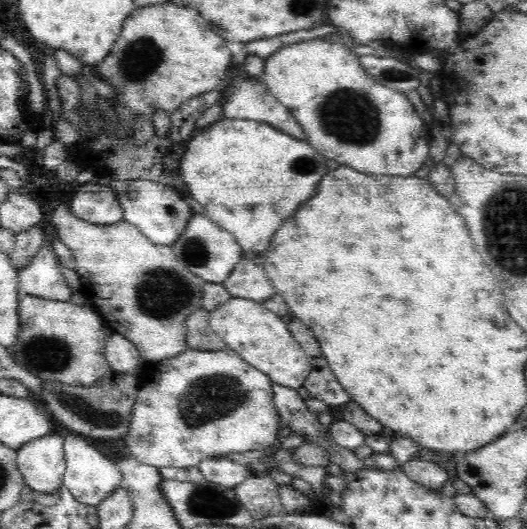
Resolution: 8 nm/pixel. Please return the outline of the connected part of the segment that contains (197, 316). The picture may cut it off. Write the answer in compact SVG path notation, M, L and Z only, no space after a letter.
M197 308L187 317L186 343L188 348L209 351L228 348L225 342L210 327L209 314L210 311L198 310Z

